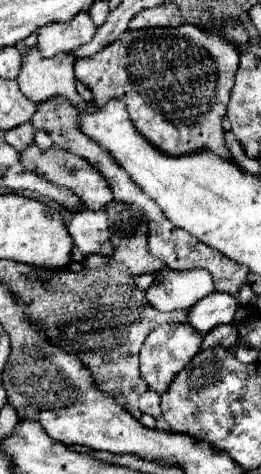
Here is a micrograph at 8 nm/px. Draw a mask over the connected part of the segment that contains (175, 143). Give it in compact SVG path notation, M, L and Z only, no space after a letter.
M183 24L179 28L169 30L161 28L127 30L119 40L115 40L115 44L103 48L103 52L75 60L75 76L93 92L95 104L103 106L111 98L123 100L127 104L133 126L163 152L179 156L201 148L209 148L221 158L231 158L223 140L221 118L225 116L237 66L239 66L239 52L235 50L233 44L217 36L209 36L207 32L195 28L193 24Z

